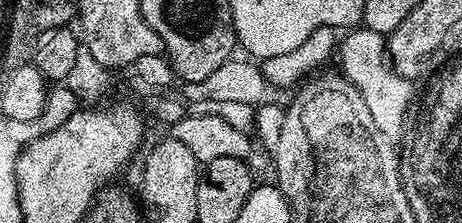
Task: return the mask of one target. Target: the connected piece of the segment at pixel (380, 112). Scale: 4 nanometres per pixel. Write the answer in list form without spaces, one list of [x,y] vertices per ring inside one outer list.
[[[359,26],[345,35],[347,36],[344,39],[342,37],[337,46],[337,59],[339,58],[341,64],[339,68],[342,75],[354,84],[365,98],[377,130],[381,130],[381,134],[398,132],[404,104],[407,102],[408,87],[407,84],[403,84],[403,81],[396,80],[395,76],[390,73],[384,33]]]

